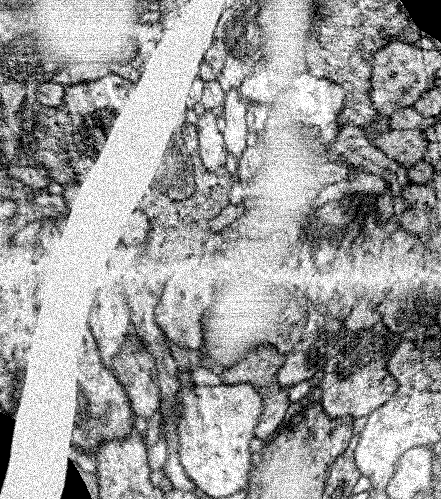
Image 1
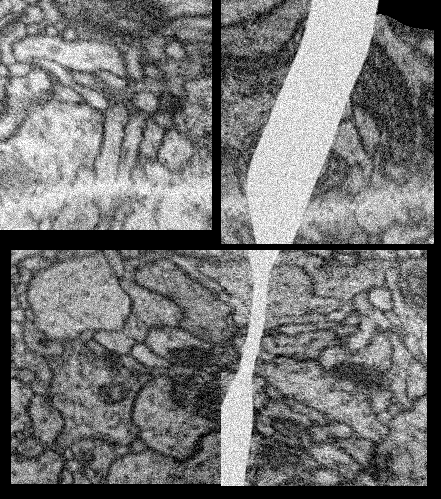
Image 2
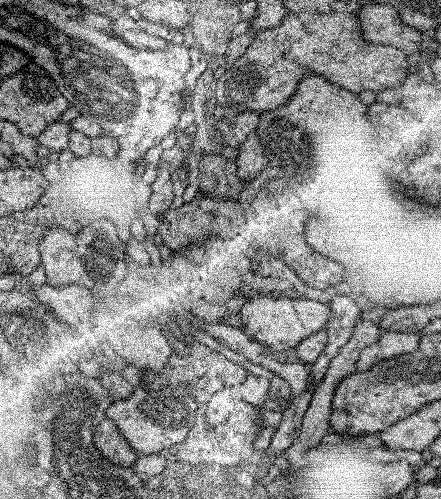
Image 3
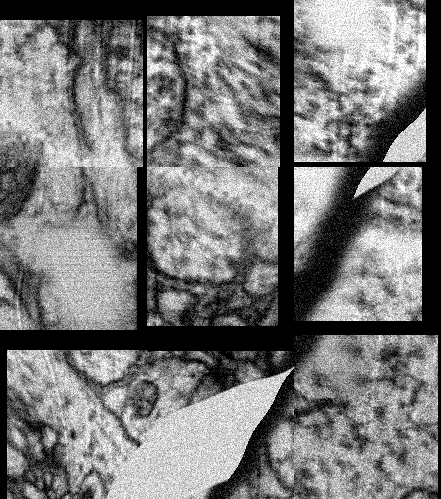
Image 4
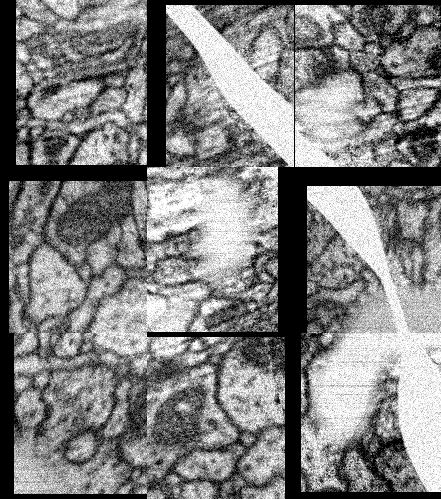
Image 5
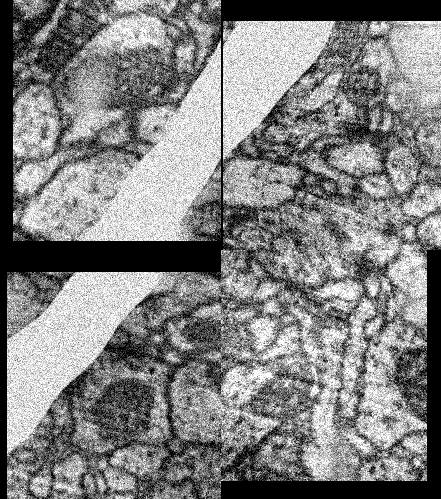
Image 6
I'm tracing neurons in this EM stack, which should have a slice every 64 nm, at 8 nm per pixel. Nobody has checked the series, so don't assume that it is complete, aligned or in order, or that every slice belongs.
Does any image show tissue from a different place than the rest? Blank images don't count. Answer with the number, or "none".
4

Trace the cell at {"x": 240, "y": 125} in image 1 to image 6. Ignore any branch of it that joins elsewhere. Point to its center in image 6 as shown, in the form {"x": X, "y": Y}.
{"x": 374, "y": 188}

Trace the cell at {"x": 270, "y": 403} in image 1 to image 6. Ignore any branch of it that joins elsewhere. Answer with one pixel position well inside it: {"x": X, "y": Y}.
{"x": 141, "y": 319}

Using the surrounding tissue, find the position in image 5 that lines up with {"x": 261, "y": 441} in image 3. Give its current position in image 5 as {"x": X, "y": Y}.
{"x": 177, "y": 96}

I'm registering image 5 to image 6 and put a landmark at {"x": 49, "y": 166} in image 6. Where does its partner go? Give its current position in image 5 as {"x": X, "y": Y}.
{"x": 87, "y": 308}

